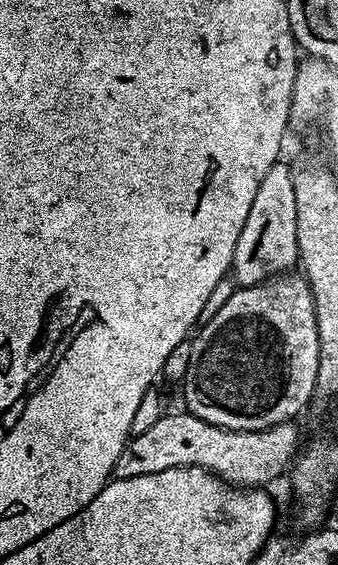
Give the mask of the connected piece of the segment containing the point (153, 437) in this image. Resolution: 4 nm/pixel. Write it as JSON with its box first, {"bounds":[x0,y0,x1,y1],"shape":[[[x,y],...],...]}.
{"bounds":[113,412,297,487],"shape":[[[166,412],[143,435],[132,435],[126,441],[123,451],[119,451],[119,459],[115,459],[113,477],[116,479],[135,479],[135,475],[155,475],[155,471],[167,471],[171,467],[199,467],[205,469],[238,487],[265,487],[281,472],[290,468],[297,456],[296,424],[285,421],[263,431],[231,431],[220,429],[193,413]]]}

